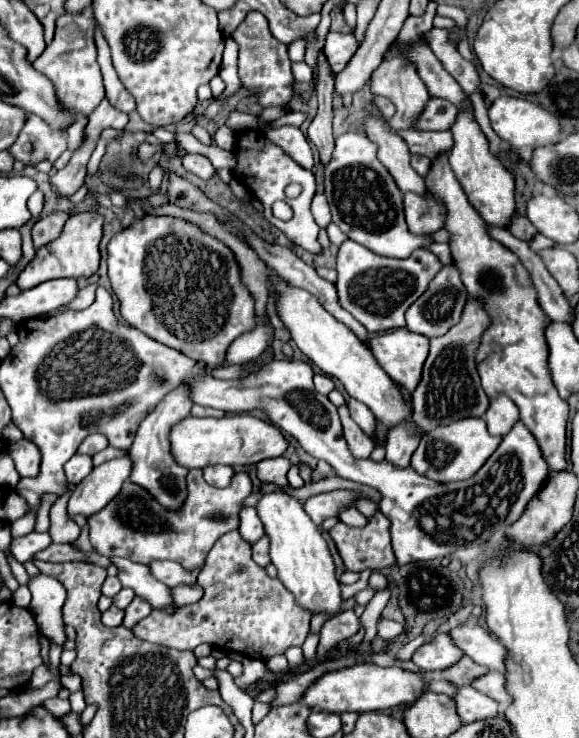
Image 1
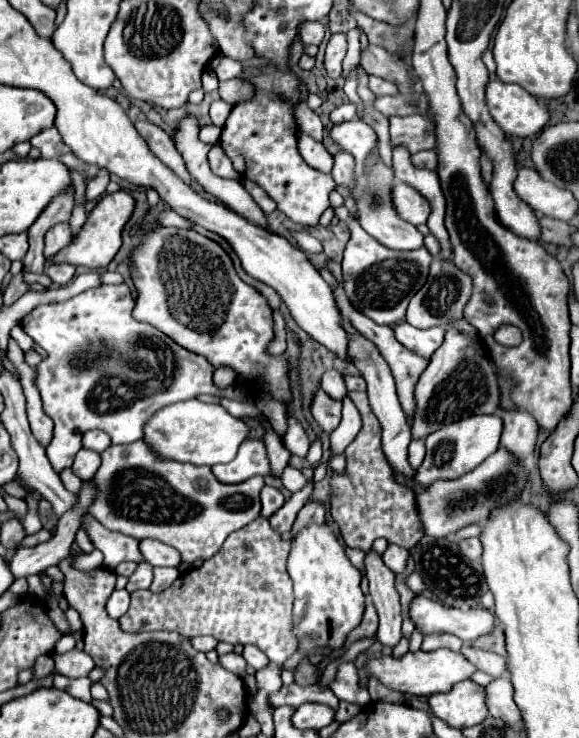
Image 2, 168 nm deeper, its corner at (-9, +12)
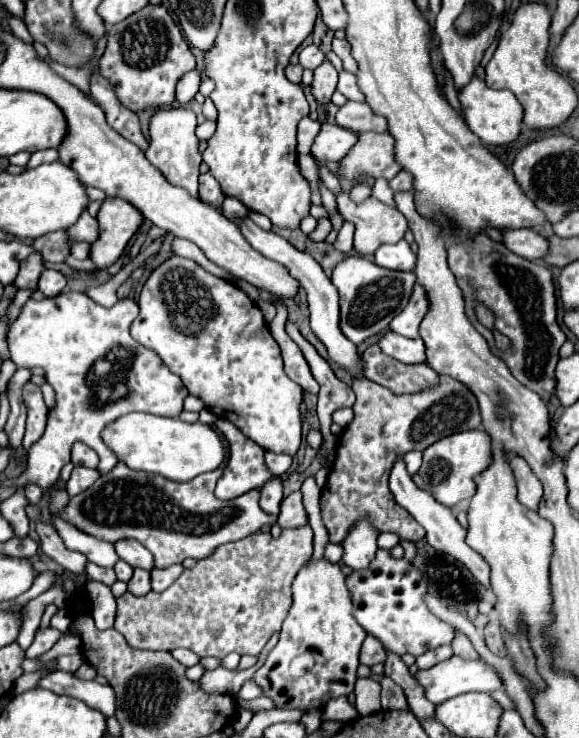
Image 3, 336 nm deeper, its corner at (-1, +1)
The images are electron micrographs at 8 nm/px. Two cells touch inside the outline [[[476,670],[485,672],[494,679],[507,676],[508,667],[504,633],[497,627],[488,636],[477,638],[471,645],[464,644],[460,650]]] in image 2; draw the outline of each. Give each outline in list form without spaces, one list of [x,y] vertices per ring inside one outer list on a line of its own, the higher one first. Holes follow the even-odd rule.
[[[497,627],[495,631],[488,636],[477,638],[477,640],[475,640],[471,646],[472,648],[493,652],[494,654],[498,654],[500,656],[508,656],[505,649],[504,633],[500,627]]]
[[[464,644],[460,650],[460,654],[463,654],[476,670],[485,672],[485,674],[494,679],[507,676],[508,667],[506,657],[504,656],[472,648],[470,644]]]

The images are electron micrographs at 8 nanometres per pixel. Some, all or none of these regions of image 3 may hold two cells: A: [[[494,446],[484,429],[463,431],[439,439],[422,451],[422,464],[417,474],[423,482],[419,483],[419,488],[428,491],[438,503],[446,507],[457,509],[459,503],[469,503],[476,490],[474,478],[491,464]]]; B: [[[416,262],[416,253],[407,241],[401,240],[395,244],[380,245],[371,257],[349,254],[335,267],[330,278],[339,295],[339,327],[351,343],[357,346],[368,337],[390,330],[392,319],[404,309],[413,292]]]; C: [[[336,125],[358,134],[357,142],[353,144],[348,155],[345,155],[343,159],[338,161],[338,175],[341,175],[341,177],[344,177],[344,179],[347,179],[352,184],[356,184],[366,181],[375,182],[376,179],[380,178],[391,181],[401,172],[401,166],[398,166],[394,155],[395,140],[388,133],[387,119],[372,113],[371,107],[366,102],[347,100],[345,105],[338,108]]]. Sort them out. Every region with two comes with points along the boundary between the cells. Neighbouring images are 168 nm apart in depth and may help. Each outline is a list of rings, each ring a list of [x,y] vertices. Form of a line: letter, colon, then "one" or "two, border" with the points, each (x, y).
A: one
B: two, border (371, 257), (381, 266), (392, 270), (413, 272)
C: two, border (387, 132), (364, 131), (358, 134)

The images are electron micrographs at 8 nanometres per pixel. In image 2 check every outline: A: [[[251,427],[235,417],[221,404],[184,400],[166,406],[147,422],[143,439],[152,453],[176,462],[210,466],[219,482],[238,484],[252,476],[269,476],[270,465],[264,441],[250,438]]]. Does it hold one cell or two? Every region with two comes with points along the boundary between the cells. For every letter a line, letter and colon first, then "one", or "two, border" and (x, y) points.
A: two, border (249, 437), (238, 447), (237, 453), (232, 459), (226, 462), (219, 462), (211, 467)

